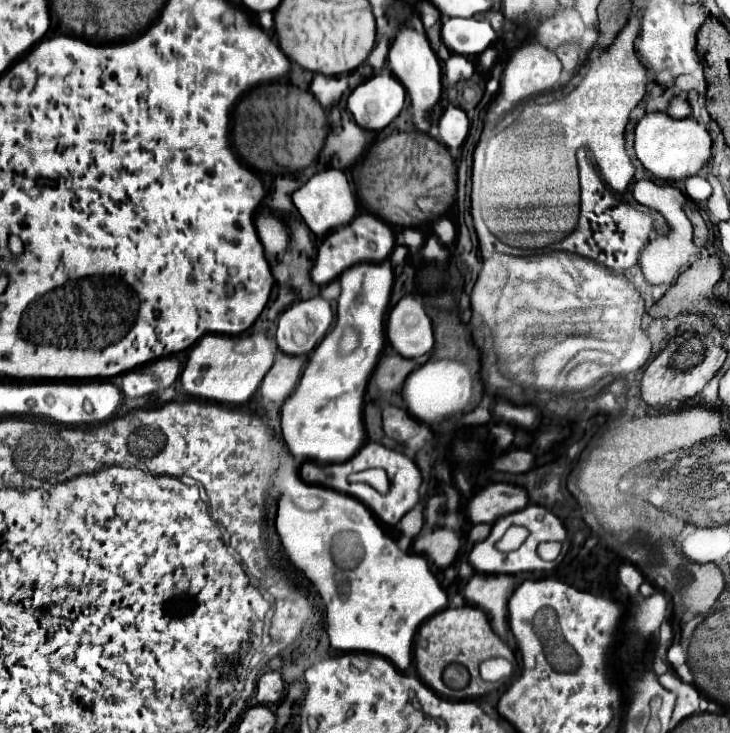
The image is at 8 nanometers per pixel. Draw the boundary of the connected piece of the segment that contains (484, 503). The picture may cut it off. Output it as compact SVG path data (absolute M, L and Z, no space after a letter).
M491 483L471 497L467 503L467 517L473 525L477 523L493 523L503 515L521 511L527 507L529 499L525 489L509 485L509 483Z

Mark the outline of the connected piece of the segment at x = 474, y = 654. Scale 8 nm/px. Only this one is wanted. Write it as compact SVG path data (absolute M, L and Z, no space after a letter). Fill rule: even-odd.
M463 605L459 609L447 607L447 609L439 611L439 615L433 615L431 619L427 619L427 623L423 623L417 631L413 655L415 655L415 667L417 667L421 681L425 685L429 685L435 693L449 697L449 699L475 699L475 697L481 697L481 695L497 689L497 683L487 683L479 677L479 665L485 659L507 657L511 663L515 661L513 651L493 633L487 615L483 615L483 611L479 611L479 607L473 607L473 605ZM449 663L461 663L469 669L471 681L465 689L453 691L443 683L441 673Z

